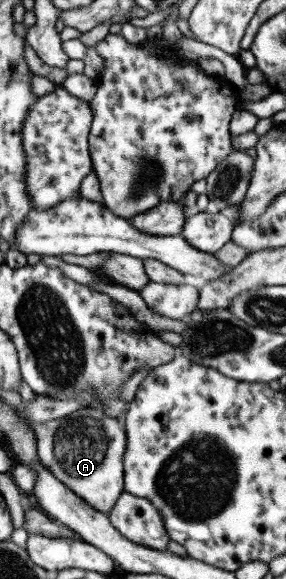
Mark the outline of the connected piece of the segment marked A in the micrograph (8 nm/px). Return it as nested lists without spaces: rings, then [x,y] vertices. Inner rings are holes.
[[[88,406],[48,423],[32,423],[30,429],[35,434],[41,465],[84,503],[107,514],[123,489],[126,433],[118,426],[118,420],[104,415],[101,407]]]

